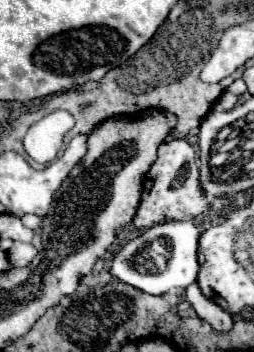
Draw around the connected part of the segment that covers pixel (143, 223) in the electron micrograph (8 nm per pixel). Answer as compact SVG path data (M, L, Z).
M167 140L159 146L159 156L145 176L143 196L135 214L135 228L147 230L153 224L171 220L193 220L209 208L209 198L199 184L199 168L195 162L195 150L185 140Z

